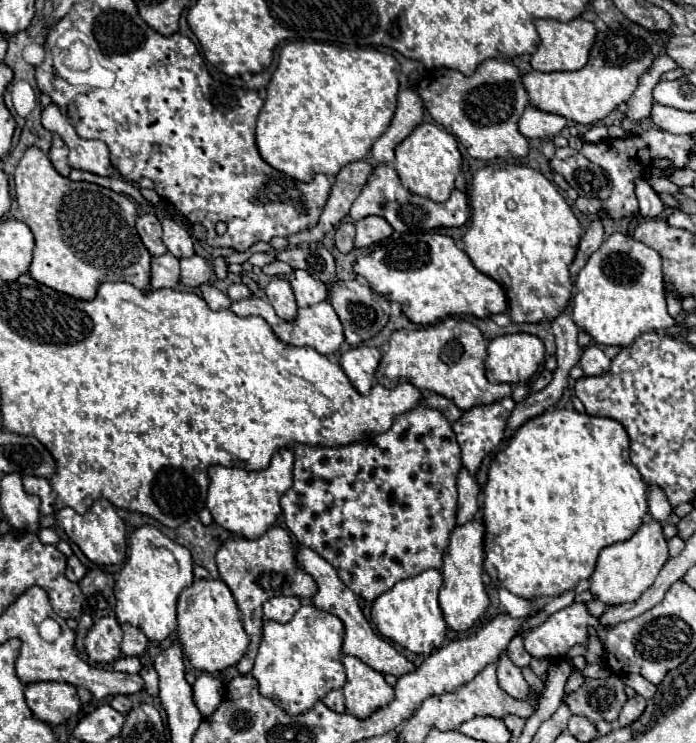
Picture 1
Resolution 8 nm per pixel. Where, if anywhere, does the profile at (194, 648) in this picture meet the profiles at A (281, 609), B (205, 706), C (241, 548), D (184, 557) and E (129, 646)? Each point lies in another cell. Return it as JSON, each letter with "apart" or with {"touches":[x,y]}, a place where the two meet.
{"A":"apart","B":{"touches":[211,674]},"C":{"touches":[240,618]},"D":{"touches":[177,602]},"E":"apart"}

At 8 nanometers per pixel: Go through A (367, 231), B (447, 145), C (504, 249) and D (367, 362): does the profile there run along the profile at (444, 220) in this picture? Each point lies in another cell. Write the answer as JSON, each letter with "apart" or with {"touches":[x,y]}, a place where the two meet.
{"A":{"touches":[378,216]},"B":{"touches":[418,194]},"C":{"touches":[469,208]},"D":"apart"}

